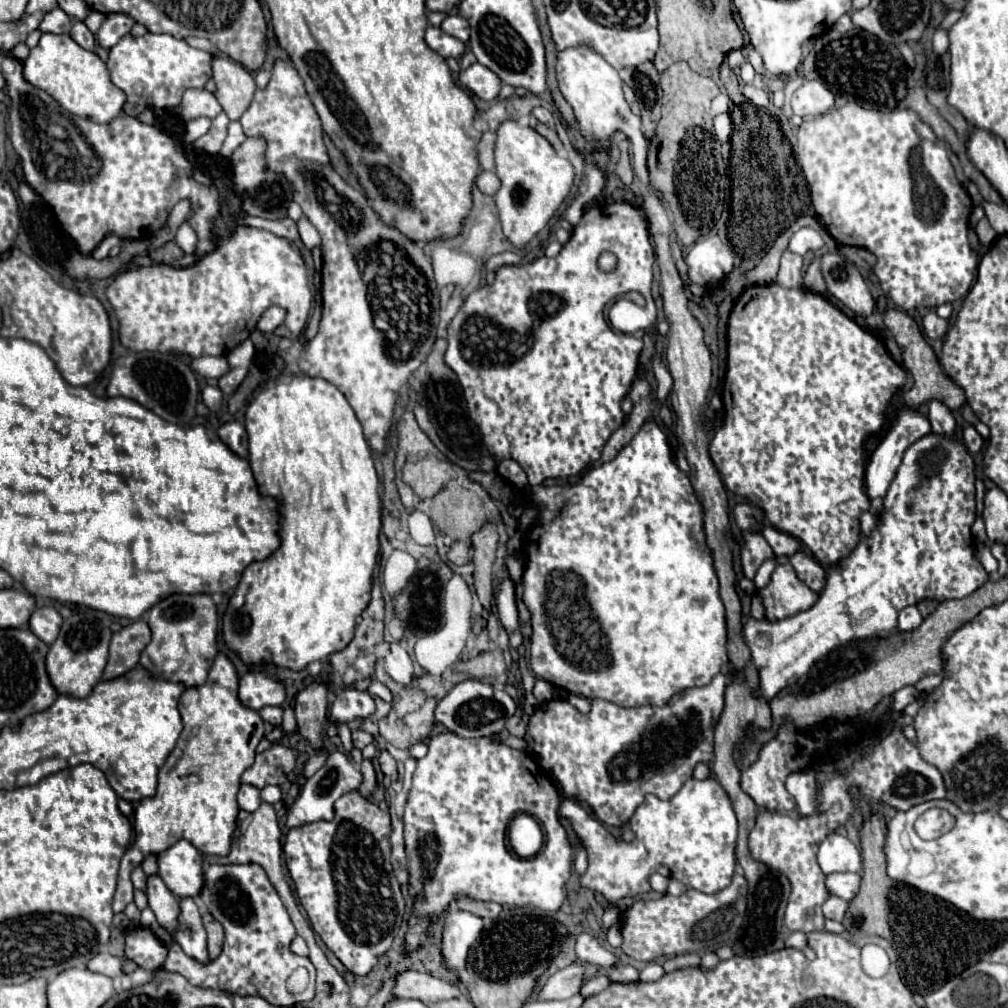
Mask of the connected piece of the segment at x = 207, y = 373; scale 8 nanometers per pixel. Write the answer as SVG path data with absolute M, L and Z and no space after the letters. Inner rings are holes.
M200 356L192 362L192 370L202 378L220 378L226 374L226 358L224 356Z

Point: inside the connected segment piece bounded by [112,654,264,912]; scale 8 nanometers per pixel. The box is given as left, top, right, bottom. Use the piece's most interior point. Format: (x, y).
(196, 796)

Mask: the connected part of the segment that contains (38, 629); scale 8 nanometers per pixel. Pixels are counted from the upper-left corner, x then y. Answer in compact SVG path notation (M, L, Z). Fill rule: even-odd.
M38 606L32 612L28 624L30 624L30 632L34 632L42 642L52 644L60 632L62 618L52 606Z

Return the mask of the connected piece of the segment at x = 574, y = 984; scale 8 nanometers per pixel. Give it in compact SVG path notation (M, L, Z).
M574 962L568 968L552 974L538 992L540 1000L562 1000L580 992L584 980L584 962Z

